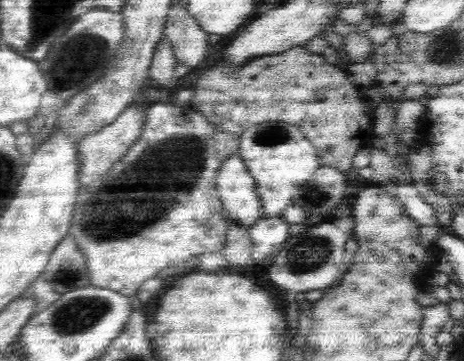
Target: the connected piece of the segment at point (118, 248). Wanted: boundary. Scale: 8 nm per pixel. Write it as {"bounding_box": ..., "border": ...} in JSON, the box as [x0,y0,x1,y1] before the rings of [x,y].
{"bounding_box":[68,101,239,295],"border":[[[151,101],[147,107],[147,119],[143,123],[142,133],[140,137],[132,143],[129,150],[126,151],[126,155],[114,163],[110,169],[101,176],[101,178],[95,179],[93,183],[83,187],[81,193],[76,199],[76,207],[74,207],[74,213],[72,215],[72,223],[68,234],[74,236],[78,248],[84,252],[86,256],[86,266],[88,266],[88,280],[90,284],[96,287],[103,287],[108,289],[114,289],[122,295],[134,295],[136,289],[138,289],[142,283],[147,279],[156,277],[158,271],[162,271],[164,267],[170,267],[170,265],[176,265],[179,263],[182,265],[185,261],[192,259],[192,257],[202,255],[202,253],[219,253],[224,249],[226,245],[226,236],[228,233],[228,227],[232,222],[226,216],[225,207],[220,203],[220,199],[217,195],[216,188],[216,175],[218,175],[218,169],[222,167],[222,163],[230,157],[230,155],[239,155],[239,135],[234,132],[218,131],[214,126],[209,123],[209,120],[202,114],[194,109],[192,106],[178,106],[173,102],[160,102]]]}

